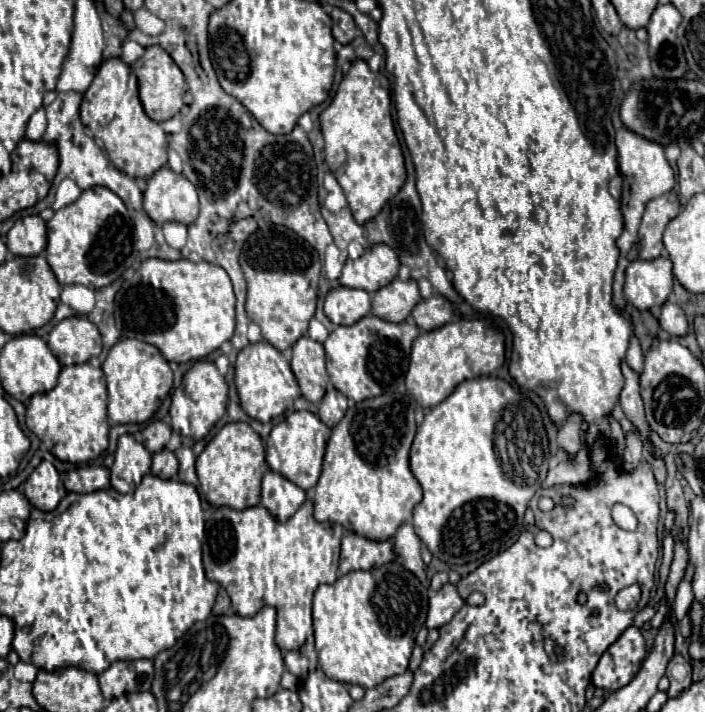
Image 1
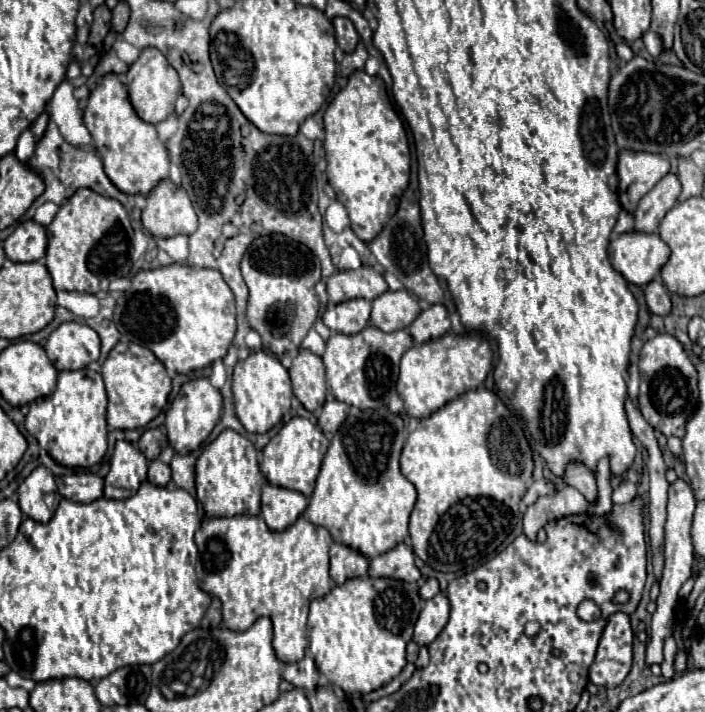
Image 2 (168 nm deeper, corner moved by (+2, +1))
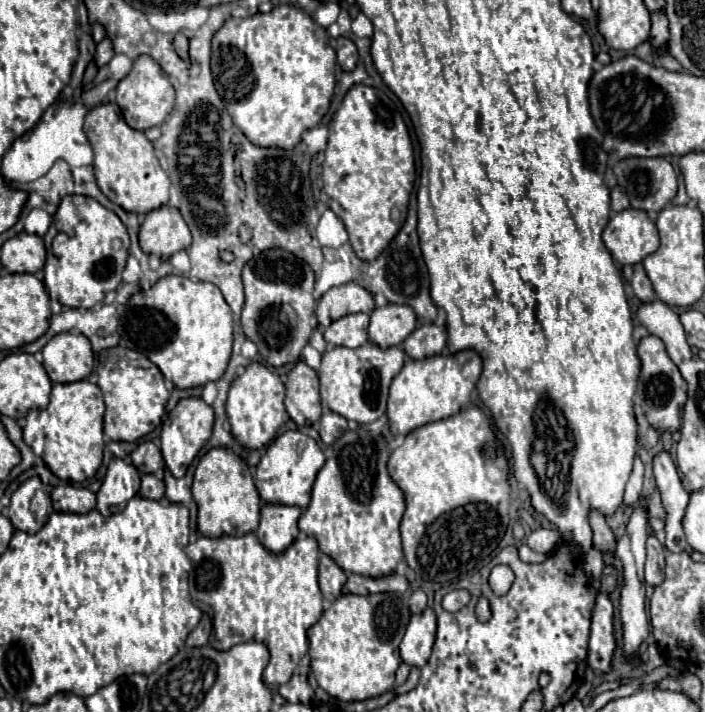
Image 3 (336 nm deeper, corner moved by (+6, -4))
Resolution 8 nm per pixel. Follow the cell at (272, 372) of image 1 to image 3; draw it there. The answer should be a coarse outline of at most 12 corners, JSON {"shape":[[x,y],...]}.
{"shape":[[261,362],[233,380],[227,418],[245,448],[287,418],[281,378]]}

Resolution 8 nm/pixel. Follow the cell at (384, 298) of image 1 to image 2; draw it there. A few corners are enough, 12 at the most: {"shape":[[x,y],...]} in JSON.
{"shape":[[405,289],[373,301],[371,325],[381,331],[409,327],[419,303]]}

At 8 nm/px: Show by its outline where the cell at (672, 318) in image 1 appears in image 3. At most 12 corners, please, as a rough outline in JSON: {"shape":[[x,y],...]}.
{"shape":[[635,264],[631,280],[635,296],[645,304],[655,302],[655,290],[643,264]]}

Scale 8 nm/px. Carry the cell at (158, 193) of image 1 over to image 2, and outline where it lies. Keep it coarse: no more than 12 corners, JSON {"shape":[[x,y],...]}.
{"shape":[[161,181],[143,227],[155,239],[191,235],[197,215],[185,189]]}

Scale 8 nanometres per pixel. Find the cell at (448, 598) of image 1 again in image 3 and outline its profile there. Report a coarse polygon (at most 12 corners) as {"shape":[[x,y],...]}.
{"shape":[[433,608],[415,614],[401,640],[401,658],[423,668],[437,632]]}

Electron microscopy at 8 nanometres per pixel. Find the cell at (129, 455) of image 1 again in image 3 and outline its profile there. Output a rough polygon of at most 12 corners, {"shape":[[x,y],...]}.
{"shape":[[113,458],[97,492],[103,516],[139,492],[133,464]]}

